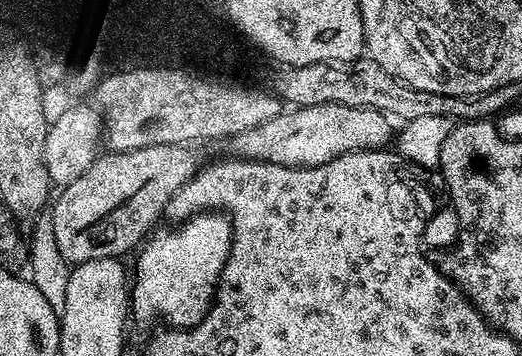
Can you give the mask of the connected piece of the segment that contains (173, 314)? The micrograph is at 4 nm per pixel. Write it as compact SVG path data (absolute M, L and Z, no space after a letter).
M203 211L174 228L178 229L155 232L141 246L138 270L132 273L132 317L138 321L159 317L167 326L193 329L206 318L216 296L222 269L230 257L232 226L229 216Z

